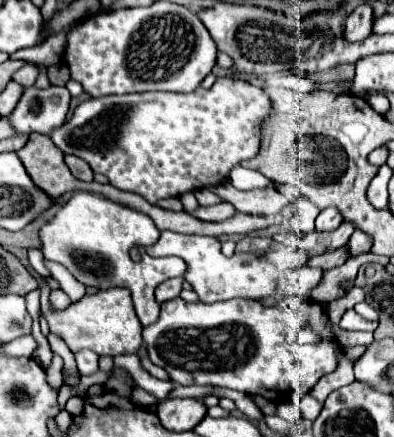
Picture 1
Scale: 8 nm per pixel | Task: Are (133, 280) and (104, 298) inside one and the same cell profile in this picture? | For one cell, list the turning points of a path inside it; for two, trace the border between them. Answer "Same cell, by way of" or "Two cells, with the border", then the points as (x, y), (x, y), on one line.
Two cells, with the border (98, 290), (108, 289), (111, 287), (127, 288), (130, 291), (137, 317), (139, 317), (139, 321), (143, 324), (144, 328)

